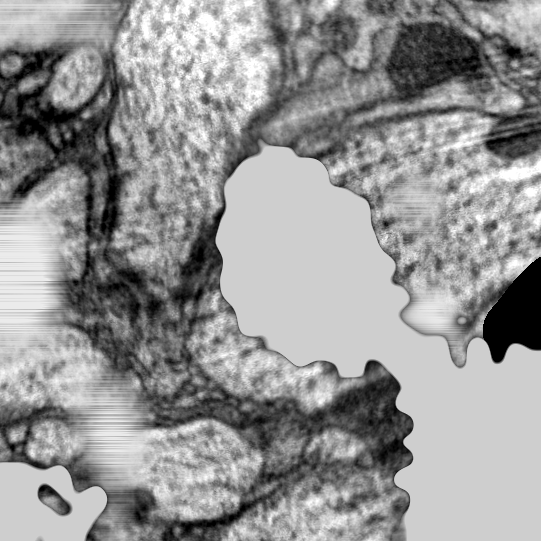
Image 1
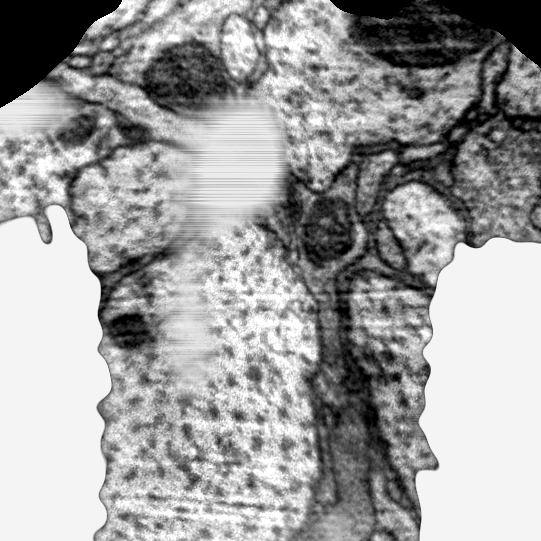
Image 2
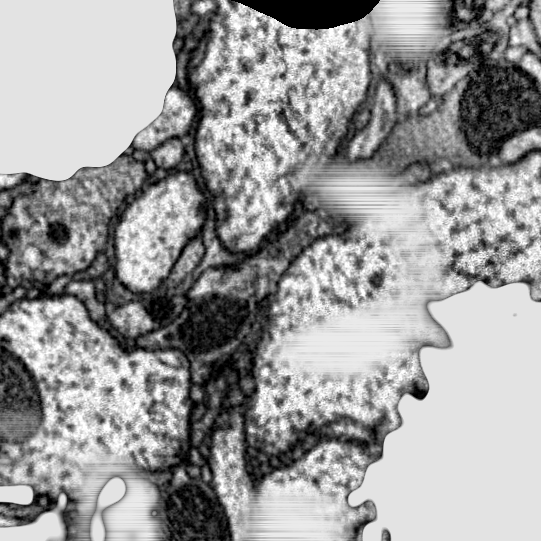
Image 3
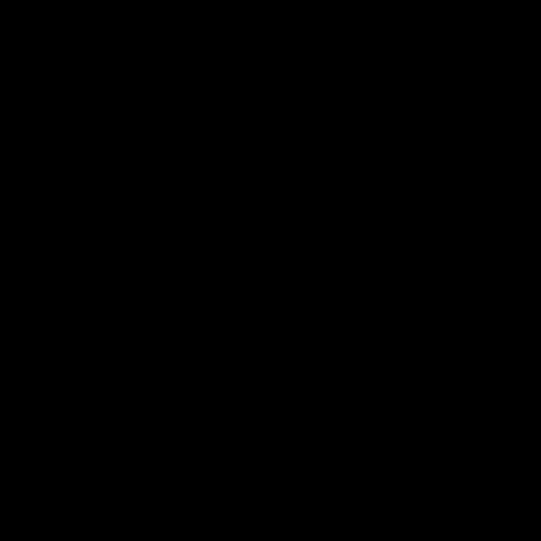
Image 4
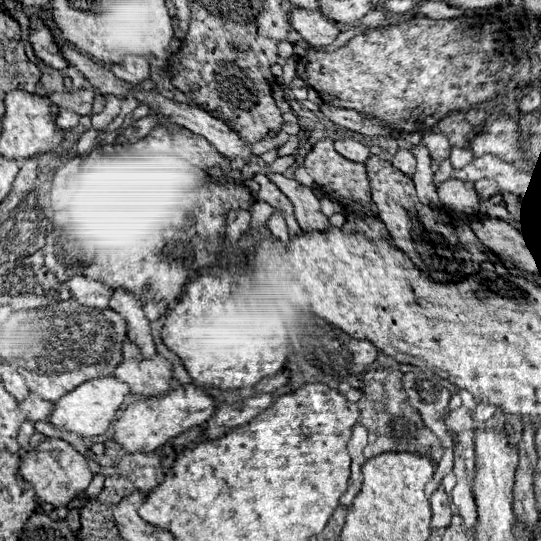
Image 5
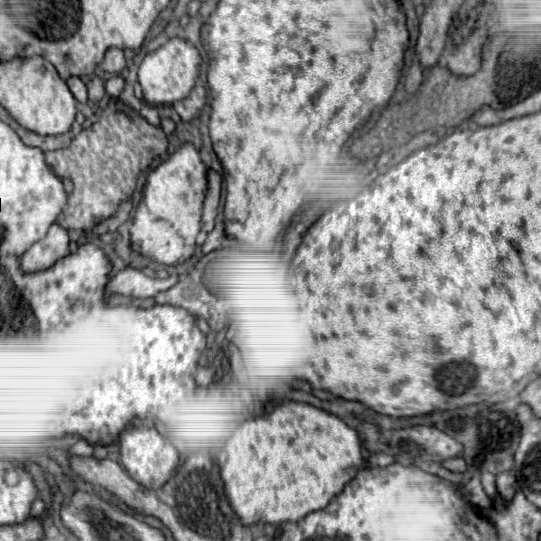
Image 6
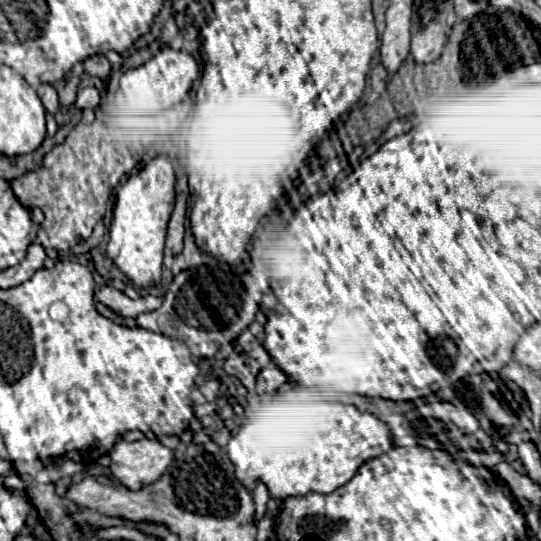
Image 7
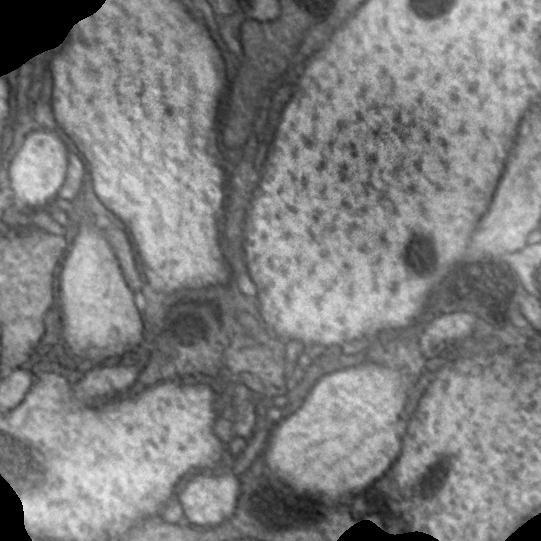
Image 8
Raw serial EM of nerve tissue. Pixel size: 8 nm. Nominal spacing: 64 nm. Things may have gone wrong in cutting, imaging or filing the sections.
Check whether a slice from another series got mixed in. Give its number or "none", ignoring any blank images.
5

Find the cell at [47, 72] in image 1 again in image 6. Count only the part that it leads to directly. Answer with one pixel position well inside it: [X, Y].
[117, 85]

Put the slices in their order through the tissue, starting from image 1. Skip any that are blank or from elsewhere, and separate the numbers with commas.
1, 8, 6, 7, 2, 3

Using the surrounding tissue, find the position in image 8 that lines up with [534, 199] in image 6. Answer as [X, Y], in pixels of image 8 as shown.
[418, 79]

